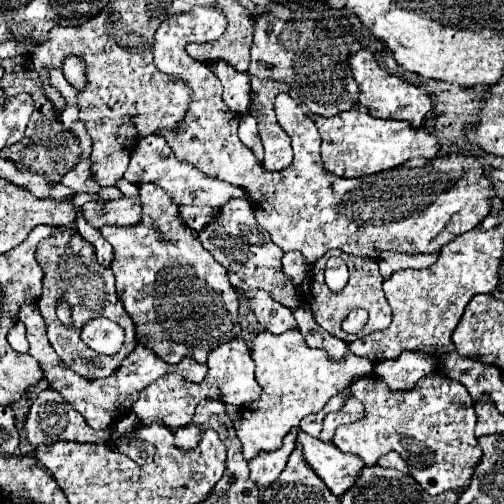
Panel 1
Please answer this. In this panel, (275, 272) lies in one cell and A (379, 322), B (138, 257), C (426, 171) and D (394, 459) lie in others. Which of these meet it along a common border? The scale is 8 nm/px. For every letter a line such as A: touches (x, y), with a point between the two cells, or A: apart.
A: touches (298, 293)
B: touches (217, 262)
C: touches (263, 229)
D: apart

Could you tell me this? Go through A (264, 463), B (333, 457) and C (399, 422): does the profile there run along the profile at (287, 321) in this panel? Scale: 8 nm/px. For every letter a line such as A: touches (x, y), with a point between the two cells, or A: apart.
A: apart
B: apart
C: apart

